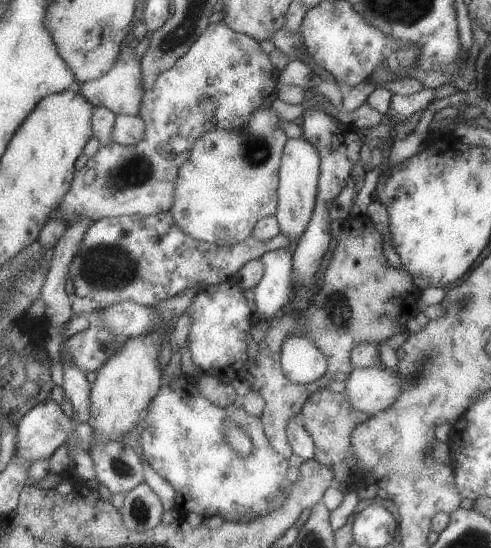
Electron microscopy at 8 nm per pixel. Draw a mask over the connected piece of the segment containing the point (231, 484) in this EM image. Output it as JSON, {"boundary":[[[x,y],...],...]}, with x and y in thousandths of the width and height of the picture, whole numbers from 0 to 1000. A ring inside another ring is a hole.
{"boundary":[[[367,675],[367,682],[358,684],[352,692],[342,693],[342,692],[332,690],[332,699],[328,701],[326,712],[318,717],[318,723],[310,728],[310,734],[305,734],[303,746],[299,748],[299,754],[295,755],[295,761],[291,765],[283,766],[283,772],[279,774],[279,783],[285,786],[283,808],[285,808],[287,819],[289,819],[287,828],[291,830],[291,839],[297,841],[320,861],[322,867],[326,867],[336,878],[342,878],[354,889],[354,894],[358,898],[363,898],[363,905],[371,905],[371,912],[375,912],[375,923],[367,923],[367,927],[371,927],[375,936],[381,938],[385,934],[399,934],[399,938],[409,938],[415,947],[422,947],[424,943],[456,942],[460,951],[473,951],[473,953],[479,953],[479,954],[507,954],[511,949],[525,947],[527,943],[544,940],[550,932],[558,931],[546,920],[550,920],[550,916],[554,916],[554,911],[568,898],[576,896],[576,900],[580,901],[580,911],[578,912],[582,912],[582,905],[587,905],[591,894],[595,894],[595,883],[585,876],[585,869],[582,869],[585,858],[589,854],[589,847],[587,847],[585,838],[580,838],[572,828],[566,828],[554,816],[550,816],[548,803],[544,801],[544,796],[540,794],[540,788],[538,788],[538,783],[536,783],[536,770],[534,770],[532,761],[517,759],[515,755],[505,755],[505,752],[501,752],[497,748],[497,745],[493,745],[489,741],[491,739],[485,737],[485,732],[481,735],[473,735],[470,739],[464,739],[462,743],[440,741],[434,734],[428,734],[428,730],[424,730],[424,724],[418,724],[403,712],[401,699],[399,699],[399,682],[379,682],[377,684]],[[460,765],[468,765],[468,766],[475,766],[479,772],[485,772],[485,777],[491,777],[493,781],[497,781],[497,785],[505,790],[505,796],[509,796],[509,799],[513,801],[515,819],[513,819],[513,825],[503,834],[495,834],[495,832],[489,832],[487,828],[481,828],[464,814],[464,808],[460,807],[460,797],[456,796],[456,790],[452,788],[452,783],[450,783],[452,772]]]}

